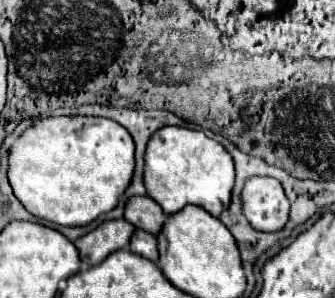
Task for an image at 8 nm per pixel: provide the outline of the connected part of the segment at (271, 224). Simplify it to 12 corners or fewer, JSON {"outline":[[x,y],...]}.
{"outline":[[251,176],[241,210],[255,230],[275,232],[289,200],[275,178]]}

